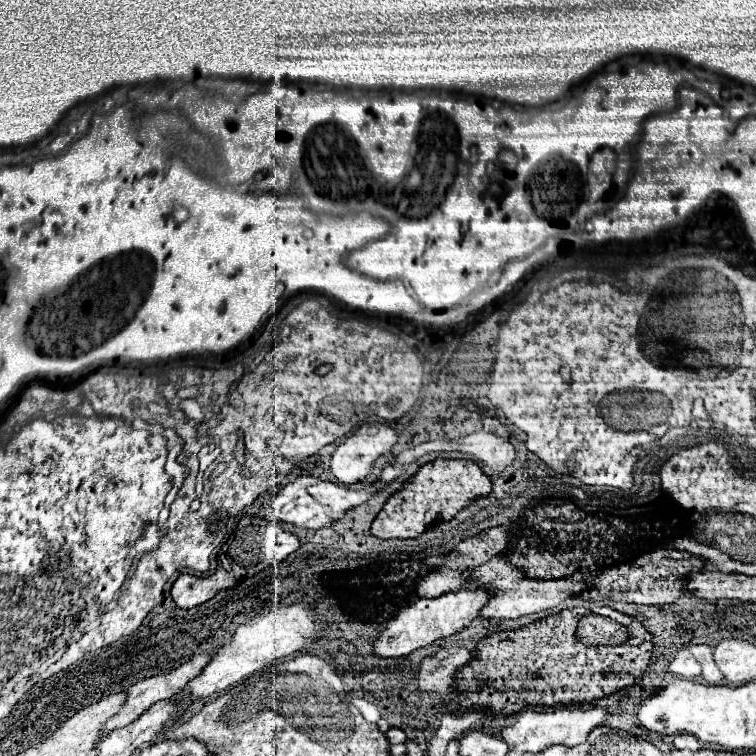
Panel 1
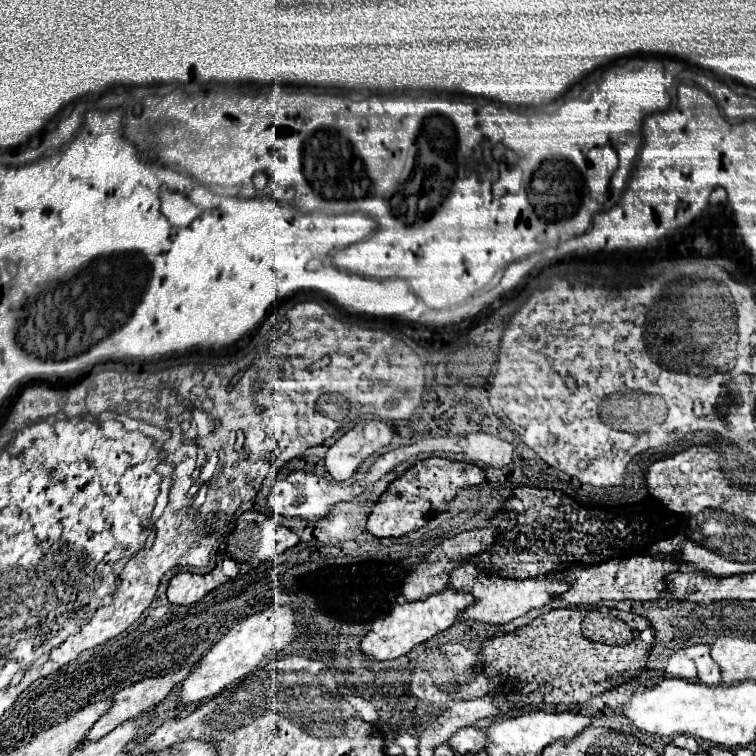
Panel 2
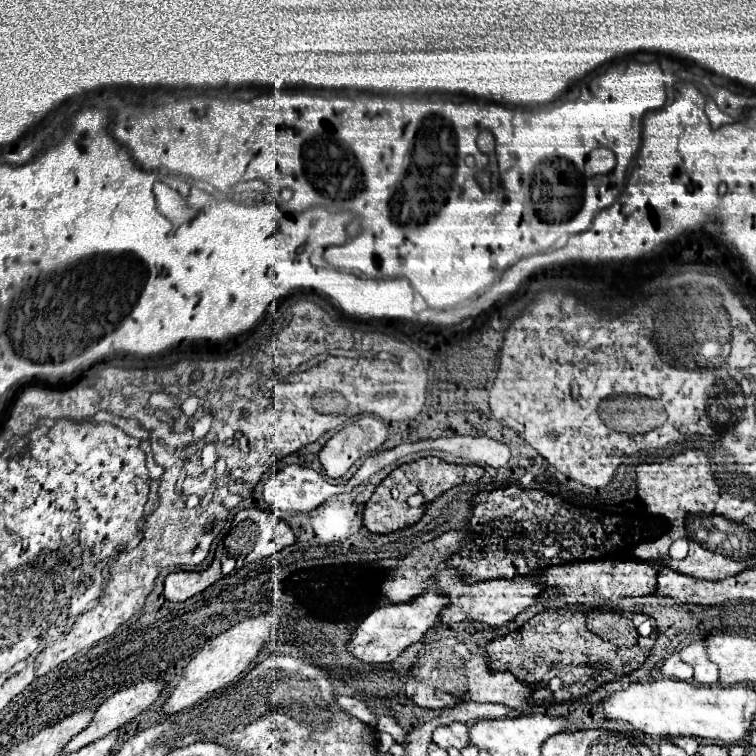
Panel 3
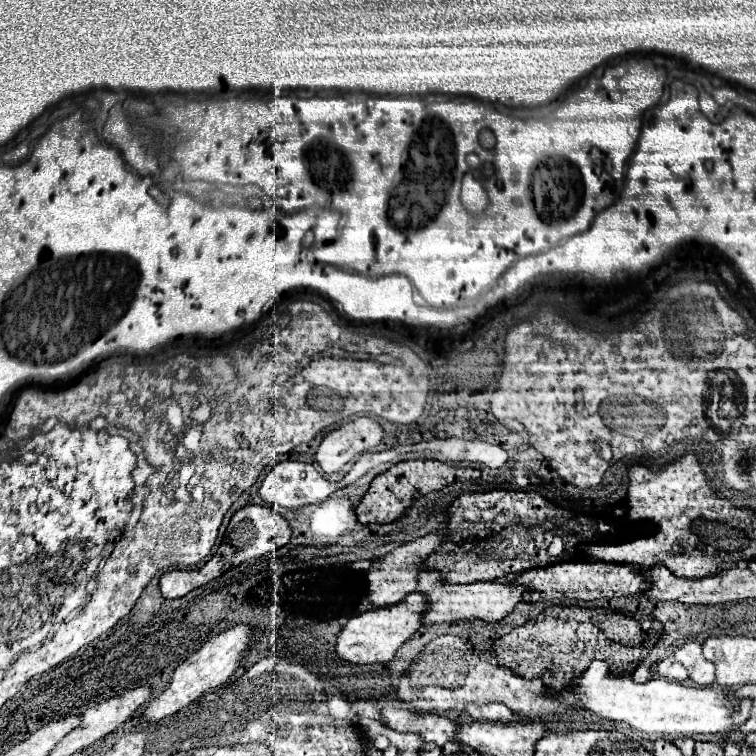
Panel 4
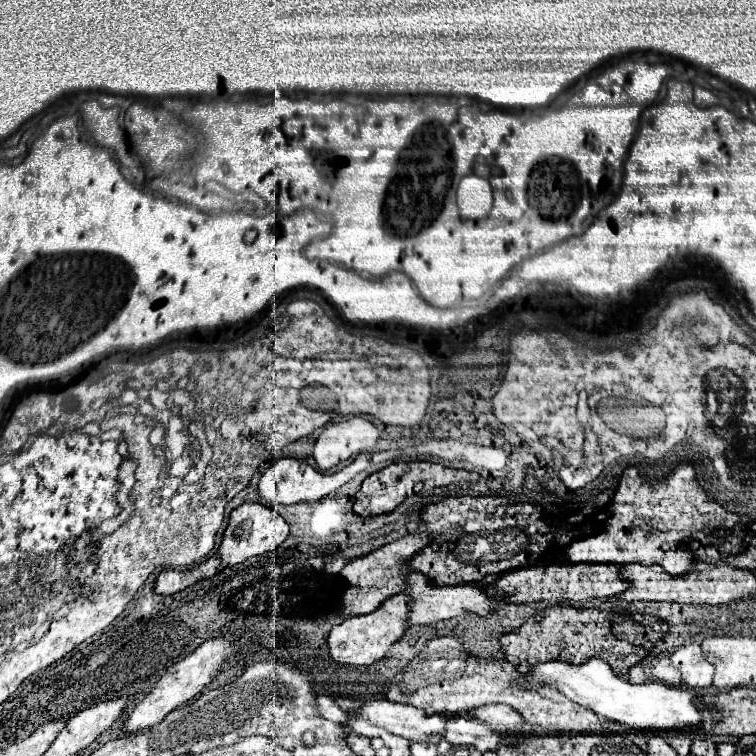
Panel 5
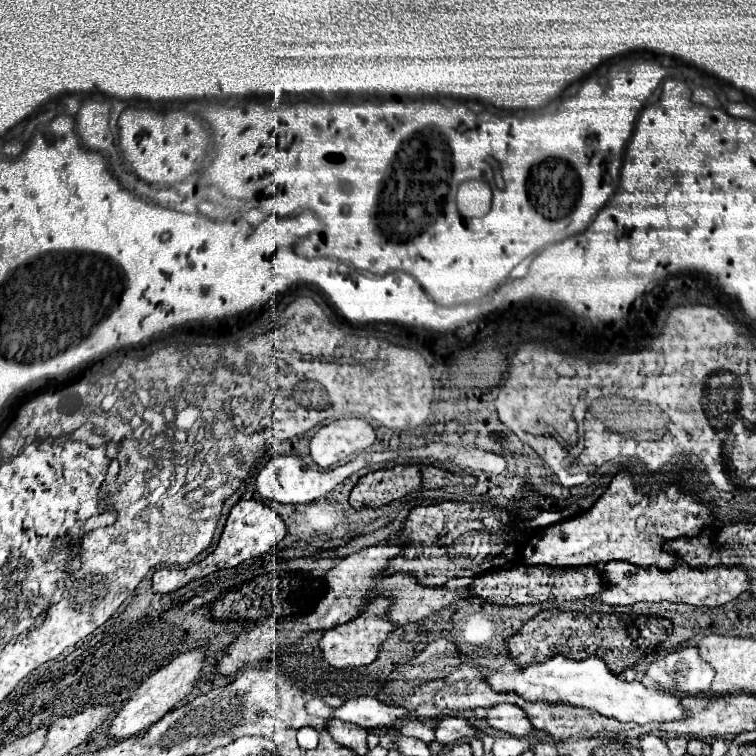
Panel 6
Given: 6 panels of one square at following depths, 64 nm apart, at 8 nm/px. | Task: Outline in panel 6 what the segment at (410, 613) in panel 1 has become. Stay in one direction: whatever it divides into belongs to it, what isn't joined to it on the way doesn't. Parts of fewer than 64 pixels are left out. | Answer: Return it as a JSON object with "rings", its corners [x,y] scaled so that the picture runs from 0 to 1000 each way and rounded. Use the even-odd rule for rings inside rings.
{"rings":[[[497,788],[495,794],[484,796],[484,804],[466,820],[460,820],[458,825],[450,825],[444,831],[437,831],[426,839],[426,844],[421,847],[421,857],[426,862],[426,870],[442,881],[442,884],[466,884],[466,881],[484,881],[489,876],[495,876],[503,852],[508,849],[508,844],[519,836],[519,825],[508,817],[511,807],[513,807],[516,796],[511,791]]]}

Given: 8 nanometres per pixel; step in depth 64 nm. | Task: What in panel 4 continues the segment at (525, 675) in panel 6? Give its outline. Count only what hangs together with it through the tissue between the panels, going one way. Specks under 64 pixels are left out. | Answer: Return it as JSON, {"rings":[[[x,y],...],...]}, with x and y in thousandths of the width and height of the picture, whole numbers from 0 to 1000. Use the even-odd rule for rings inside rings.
{"rings":[[[783,873],[783,878],[754,905],[743,910],[751,918],[765,921],[775,939],[791,944],[802,952],[820,952],[836,963],[865,971],[865,974],[915,974],[915,971],[947,971],[963,974],[984,958],[992,942],[992,929],[974,929],[968,913],[934,913],[915,910],[897,902],[884,902],[876,897],[841,905],[833,894],[812,894],[804,878],[796,873]]]}

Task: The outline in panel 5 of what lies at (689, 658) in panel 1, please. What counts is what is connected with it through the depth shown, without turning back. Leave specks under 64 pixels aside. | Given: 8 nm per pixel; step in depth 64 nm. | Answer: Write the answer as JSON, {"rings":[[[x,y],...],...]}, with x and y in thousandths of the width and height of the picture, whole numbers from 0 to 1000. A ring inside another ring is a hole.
{"rings":[[[884,869],[873,872],[862,884],[862,896],[865,899],[873,899],[890,907],[897,907],[902,902],[899,886],[894,886],[888,881]]]}

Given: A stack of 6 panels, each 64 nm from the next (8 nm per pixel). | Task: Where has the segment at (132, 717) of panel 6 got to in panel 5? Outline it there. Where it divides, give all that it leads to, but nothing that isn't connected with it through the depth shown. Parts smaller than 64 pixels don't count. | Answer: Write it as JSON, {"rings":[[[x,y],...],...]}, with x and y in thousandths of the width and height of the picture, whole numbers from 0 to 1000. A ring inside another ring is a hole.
{"rings":[[[283,844],[283,847],[272,847],[267,854],[262,854],[251,868],[241,870],[238,876],[233,876],[228,884],[222,884],[198,910],[198,915],[180,929],[177,939],[161,952],[161,966],[169,971],[180,971],[185,966],[196,966],[204,958],[214,955],[217,947],[222,942],[228,942],[230,937],[235,937],[238,931],[249,929],[251,923],[257,923],[265,913],[270,913],[283,894],[288,892],[288,884],[294,881],[296,870],[307,865],[307,844]]]}

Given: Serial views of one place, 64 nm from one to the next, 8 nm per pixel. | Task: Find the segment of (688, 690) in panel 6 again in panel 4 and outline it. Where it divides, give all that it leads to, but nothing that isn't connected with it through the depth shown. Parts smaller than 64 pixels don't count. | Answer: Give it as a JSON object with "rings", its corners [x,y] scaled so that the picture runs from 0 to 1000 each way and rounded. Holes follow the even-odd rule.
{"rings":[[[910,849],[892,862],[892,870],[910,886],[910,899],[926,910],[944,905],[944,881],[929,868],[923,849]]]}

